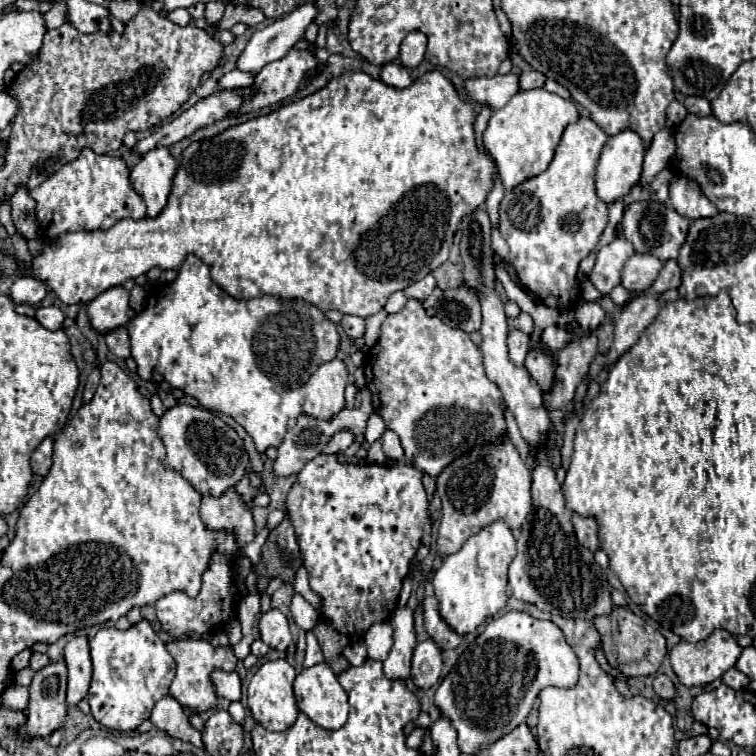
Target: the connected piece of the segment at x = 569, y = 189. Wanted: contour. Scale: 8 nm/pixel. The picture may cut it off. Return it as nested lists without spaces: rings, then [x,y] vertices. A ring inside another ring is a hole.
[[[589,118],[569,124],[545,172],[507,190],[499,204],[499,232],[509,244],[509,264],[519,284],[541,304],[567,312],[579,298],[577,268],[607,226],[607,204],[595,194],[595,166],[607,134]]]

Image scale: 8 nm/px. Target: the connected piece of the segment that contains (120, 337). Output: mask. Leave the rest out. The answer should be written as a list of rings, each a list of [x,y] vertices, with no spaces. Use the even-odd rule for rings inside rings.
[[[119,326],[119,328],[113,328],[113,330],[105,332],[105,342],[107,342],[109,350],[115,356],[129,358],[131,350],[129,350],[129,334],[127,334],[127,328],[125,326]]]

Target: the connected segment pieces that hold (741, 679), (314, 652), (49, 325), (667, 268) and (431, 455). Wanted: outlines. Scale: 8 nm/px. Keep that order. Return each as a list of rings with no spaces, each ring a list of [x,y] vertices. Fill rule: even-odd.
[[[731,668],[731,670],[727,670],[723,676],[721,676],[721,680],[729,686],[729,688],[733,688],[733,690],[745,690],[747,686],[749,686],[749,678],[743,674],[743,672],[739,672],[737,668]]]
[[[307,630],[307,648],[305,648],[305,668],[313,666],[313,664],[319,664],[323,660],[323,654],[321,654],[321,648],[317,644],[317,638],[311,630]]]
[[[47,306],[47,308],[37,308],[35,318],[47,328],[47,330],[61,330],[63,328],[63,312],[57,306]]]
[[[667,260],[657,280],[651,284],[651,288],[645,294],[661,294],[669,288],[679,288],[679,286],[681,286],[681,266],[677,264],[677,260]]]
[[[409,300],[401,312],[387,316],[381,326],[381,338],[369,350],[363,370],[375,412],[385,420],[389,430],[399,434],[401,446],[405,446],[405,458],[433,478],[451,464],[455,456],[469,450],[469,446],[473,448],[475,440],[483,444],[507,430],[503,418],[505,402],[499,388],[485,376],[481,350],[469,340],[467,332],[443,324],[437,316],[429,318],[419,300]]]

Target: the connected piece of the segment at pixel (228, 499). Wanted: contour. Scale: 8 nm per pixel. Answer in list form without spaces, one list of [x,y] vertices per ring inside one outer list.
[[[235,488],[225,490],[221,496],[203,496],[201,520],[213,532],[231,532],[237,542],[237,552],[243,552],[255,538],[253,514]]]

